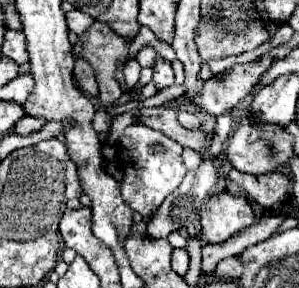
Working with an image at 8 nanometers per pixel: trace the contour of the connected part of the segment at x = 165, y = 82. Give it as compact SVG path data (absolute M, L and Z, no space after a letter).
M155 57L155 65L153 65L153 83L157 85L157 89L165 89L169 85L173 85L173 67L169 61L165 61L163 57Z

